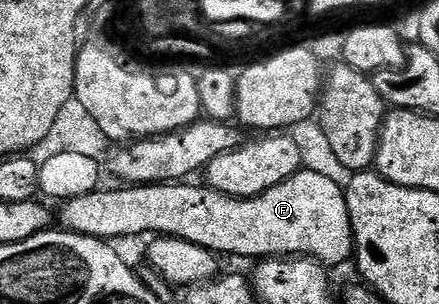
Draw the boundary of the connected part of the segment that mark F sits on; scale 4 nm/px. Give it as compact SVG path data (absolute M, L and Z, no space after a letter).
M303 168L276 188L268 188L255 198L230 198L211 190L205 184L130 184L126 190L105 190L99 188L88 195L67 201L61 208L65 229L76 234L87 234L89 238L115 240L130 238L133 234L150 234L188 240L197 246L208 248L215 255L235 254L238 258L269 260L287 256L313 258L327 268L351 261L355 253L354 233L348 216L346 191L334 178L321 174L318 170Z

